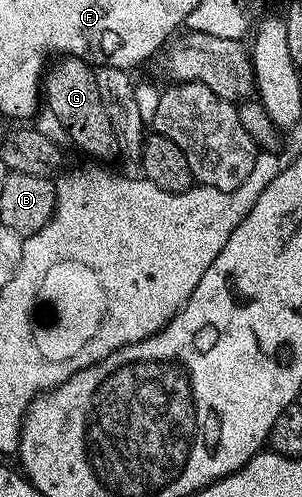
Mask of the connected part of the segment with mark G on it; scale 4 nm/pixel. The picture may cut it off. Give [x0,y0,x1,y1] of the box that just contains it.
[43,56,118,157]

